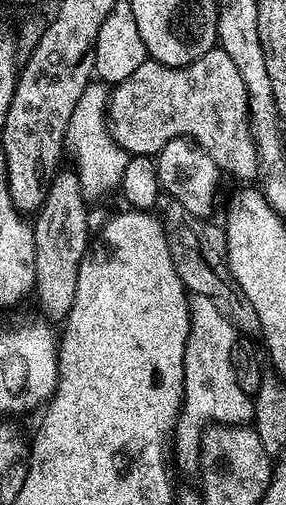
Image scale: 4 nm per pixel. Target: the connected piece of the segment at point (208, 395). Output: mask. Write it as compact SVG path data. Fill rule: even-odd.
M208 296L191 298L191 329L184 355L184 395L181 415L172 434L172 453L175 464L186 473L199 470L200 441L208 424L243 426L254 417L251 394L241 390L232 372L231 349L238 333L229 318L216 307L217 302Z

